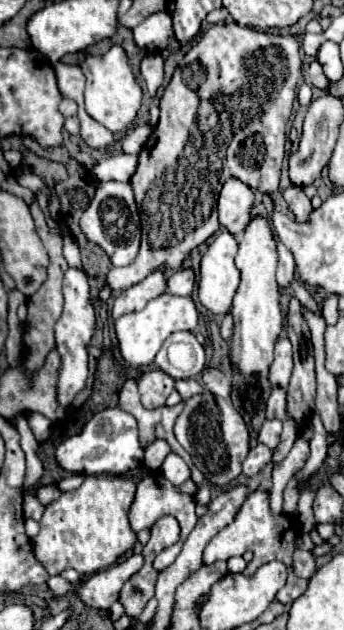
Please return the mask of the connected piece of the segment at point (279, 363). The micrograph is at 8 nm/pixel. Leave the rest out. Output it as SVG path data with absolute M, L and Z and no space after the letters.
M279 338L275 344L275 360L269 370L269 380L273 386L287 388L289 376L293 370L293 356L291 356L291 342L289 338Z

